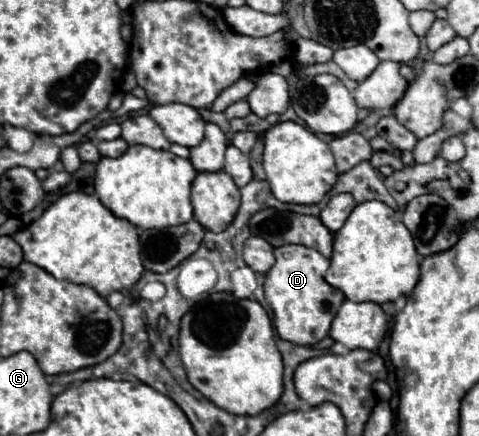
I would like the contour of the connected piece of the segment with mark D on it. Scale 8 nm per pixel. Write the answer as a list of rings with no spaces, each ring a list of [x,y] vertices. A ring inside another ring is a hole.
[[[282,245],[274,249],[276,263],[266,273],[264,295],[274,311],[274,327],[278,335],[296,345],[316,345],[330,333],[330,323],[344,303],[342,291],[324,281],[330,261],[318,251],[302,245]]]

